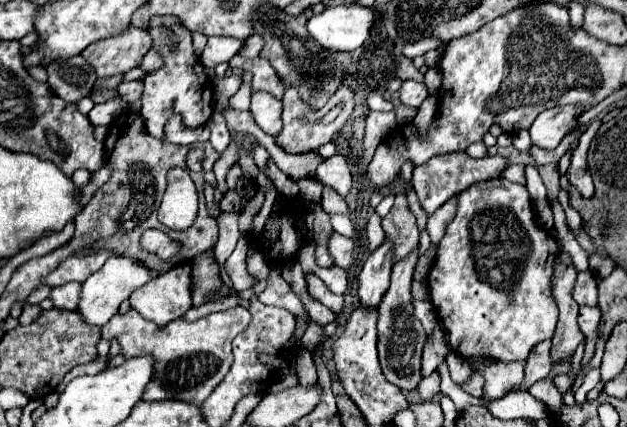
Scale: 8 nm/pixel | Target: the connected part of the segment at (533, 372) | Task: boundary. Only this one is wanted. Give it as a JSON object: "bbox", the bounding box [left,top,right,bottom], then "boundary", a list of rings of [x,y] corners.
{"bbox":[511,341,553,391],"boundary":[[[541,341],[541,343],[537,343],[537,345],[533,347],[531,355],[529,355],[523,383],[517,385],[517,387],[513,387],[511,391],[527,391],[535,381],[547,377],[549,371],[551,371],[551,367],[553,367],[553,361],[551,361],[549,357],[551,357],[551,341]]]}

